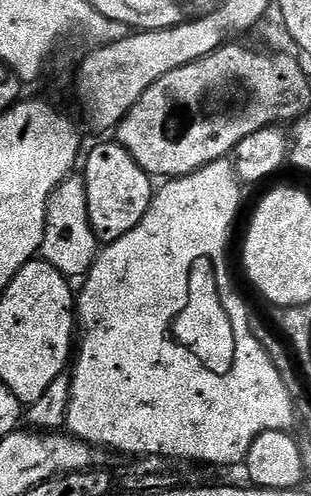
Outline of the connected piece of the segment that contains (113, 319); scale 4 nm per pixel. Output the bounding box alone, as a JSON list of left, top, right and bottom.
[69,159,295,466]

